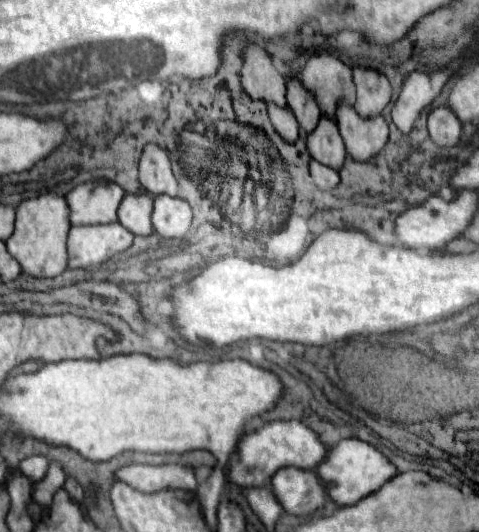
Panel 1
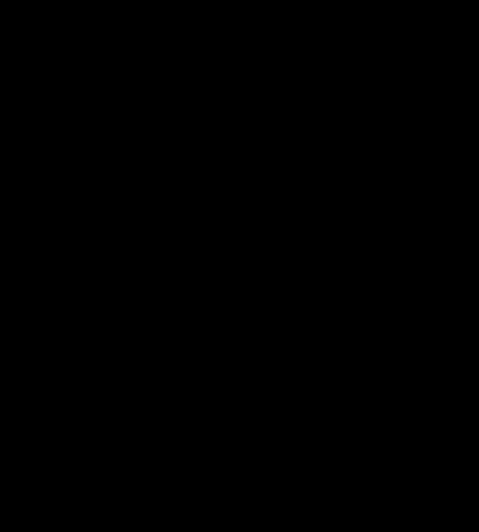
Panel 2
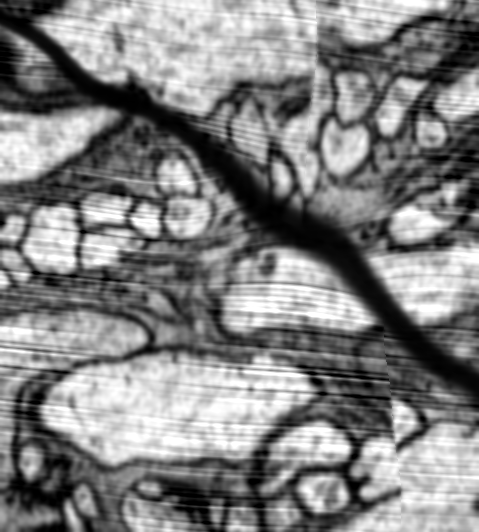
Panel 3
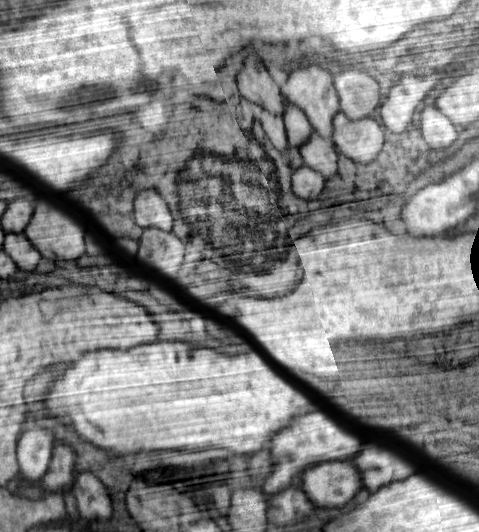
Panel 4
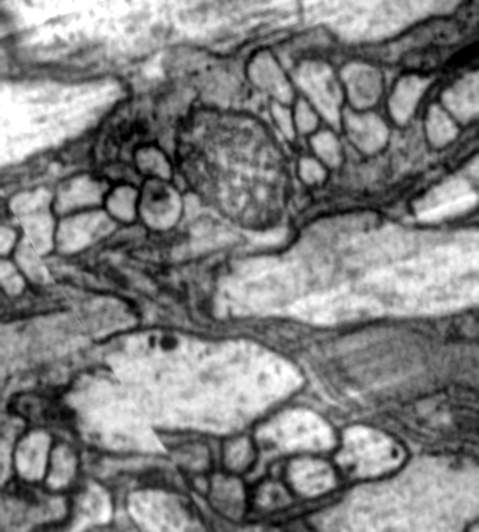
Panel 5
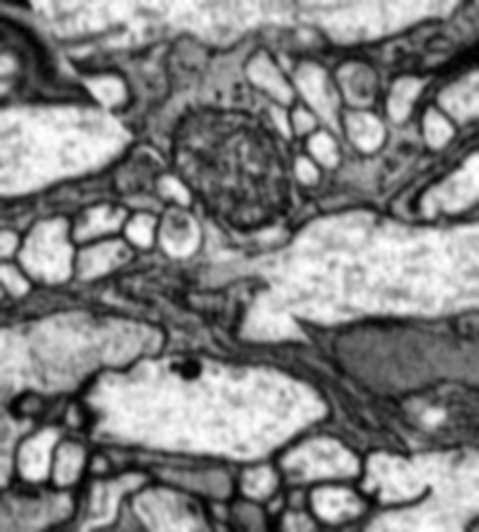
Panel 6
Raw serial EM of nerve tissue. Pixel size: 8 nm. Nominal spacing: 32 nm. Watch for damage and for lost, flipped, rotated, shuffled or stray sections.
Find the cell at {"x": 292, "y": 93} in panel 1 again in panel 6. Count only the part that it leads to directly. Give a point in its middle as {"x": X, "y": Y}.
{"x": 303, "y": 121}

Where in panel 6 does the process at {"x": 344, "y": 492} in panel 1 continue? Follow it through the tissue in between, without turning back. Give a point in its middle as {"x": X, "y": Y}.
{"x": 391, "y": 479}

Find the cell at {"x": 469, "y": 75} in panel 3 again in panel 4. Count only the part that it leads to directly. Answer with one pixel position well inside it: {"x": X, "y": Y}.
{"x": 464, "y": 103}

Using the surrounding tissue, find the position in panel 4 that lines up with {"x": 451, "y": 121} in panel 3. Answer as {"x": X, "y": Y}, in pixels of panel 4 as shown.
{"x": 456, "y": 116}

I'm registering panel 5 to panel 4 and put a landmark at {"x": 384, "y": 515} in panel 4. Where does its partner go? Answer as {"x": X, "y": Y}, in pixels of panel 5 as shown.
{"x": 356, "y": 512}

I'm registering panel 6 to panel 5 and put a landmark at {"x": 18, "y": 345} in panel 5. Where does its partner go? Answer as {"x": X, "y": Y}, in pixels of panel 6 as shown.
{"x": 22, "y": 347}

